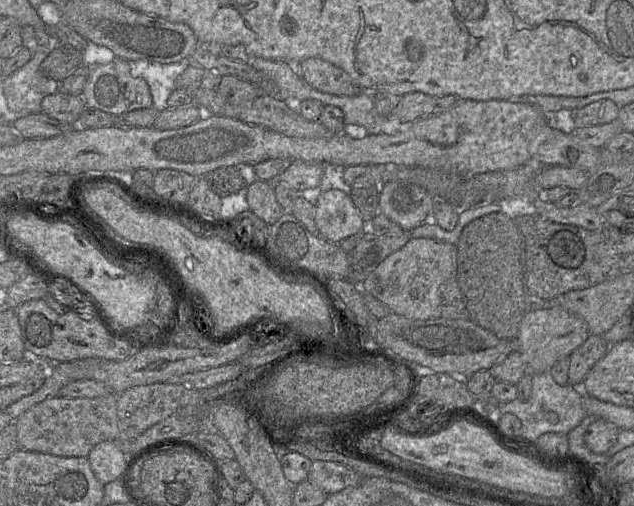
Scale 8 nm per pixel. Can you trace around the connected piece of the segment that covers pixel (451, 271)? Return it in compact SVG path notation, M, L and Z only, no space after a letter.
M410 238L409 241L401 247L396 252L387 256L368 276L367 278L359 285L364 294L370 294L377 300L383 302L387 305L392 313L397 315L404 316L409 319L417 320L428 320L436 319L441 317L441 297L442 297L442 285L444 285L451 278L457 278L457 256L458 250L457 246L449 243L444 243L436 241L429 238Z

